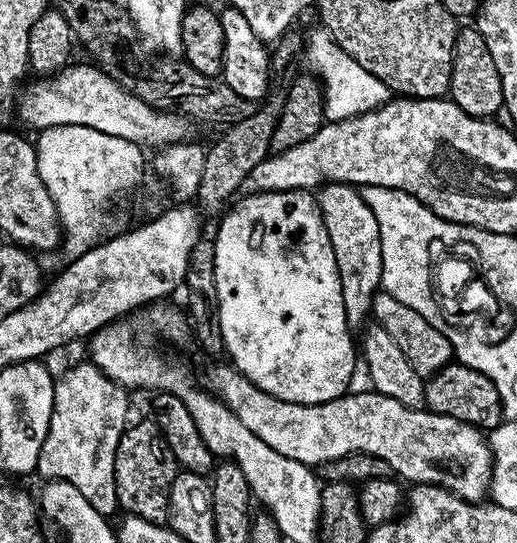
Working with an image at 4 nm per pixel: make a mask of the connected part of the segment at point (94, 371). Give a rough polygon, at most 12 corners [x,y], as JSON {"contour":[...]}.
{"contour":[[89,360],[53,383],[36,473],[118,513],[126,387]]}

